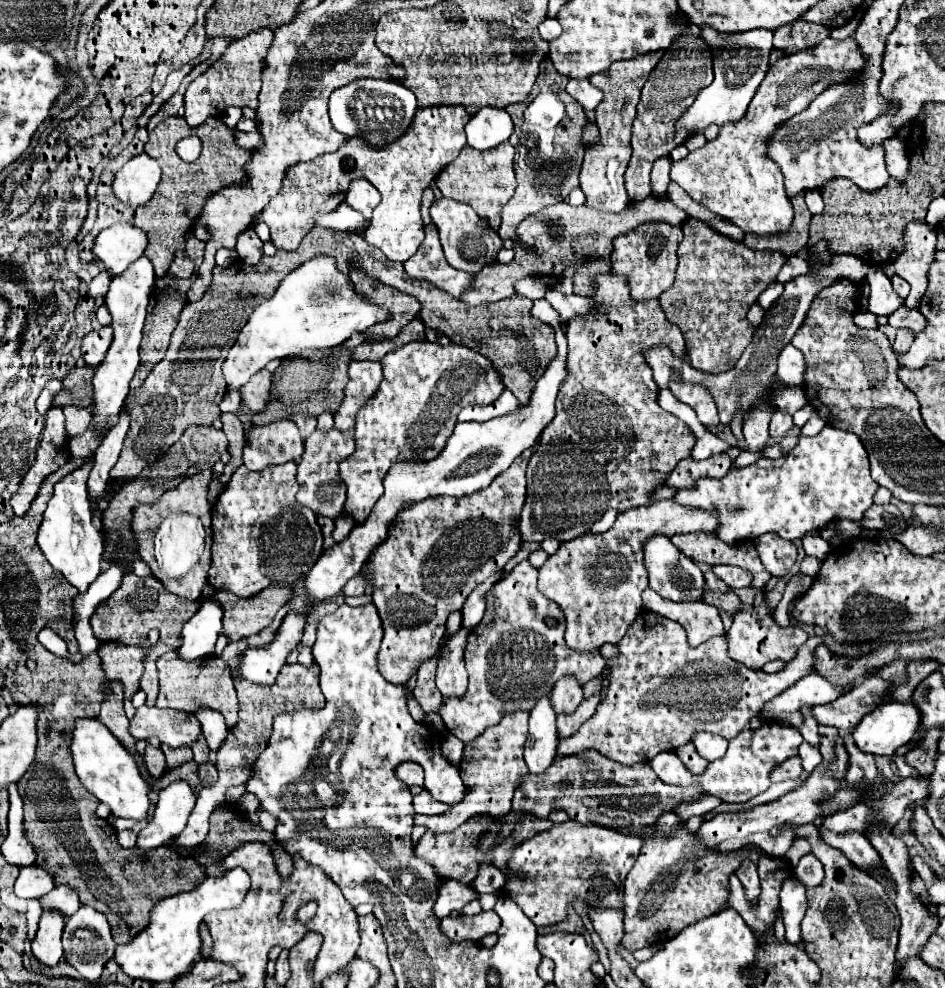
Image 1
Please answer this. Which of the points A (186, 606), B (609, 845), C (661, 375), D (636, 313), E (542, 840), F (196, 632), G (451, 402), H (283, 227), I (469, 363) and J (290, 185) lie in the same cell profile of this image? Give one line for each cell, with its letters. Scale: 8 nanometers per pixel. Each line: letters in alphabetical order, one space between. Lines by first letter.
A
B E
C
D
F
G I
H J

